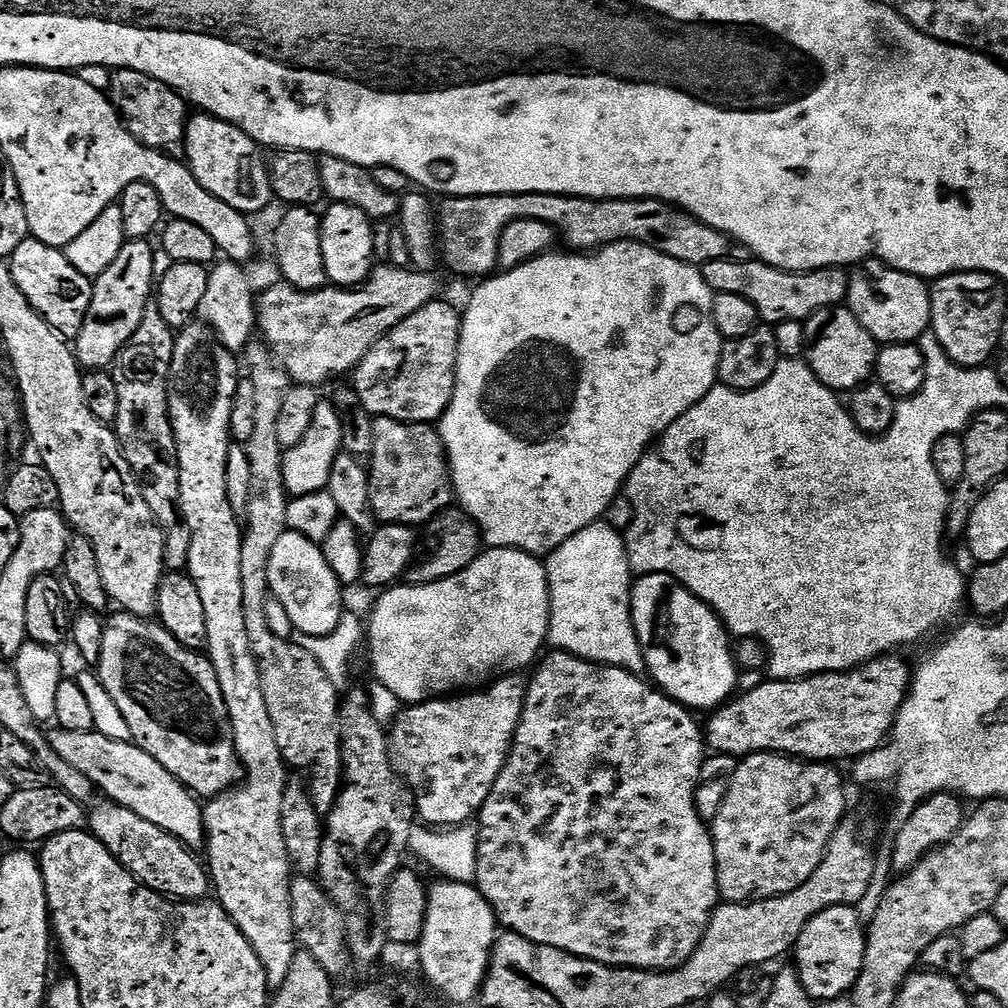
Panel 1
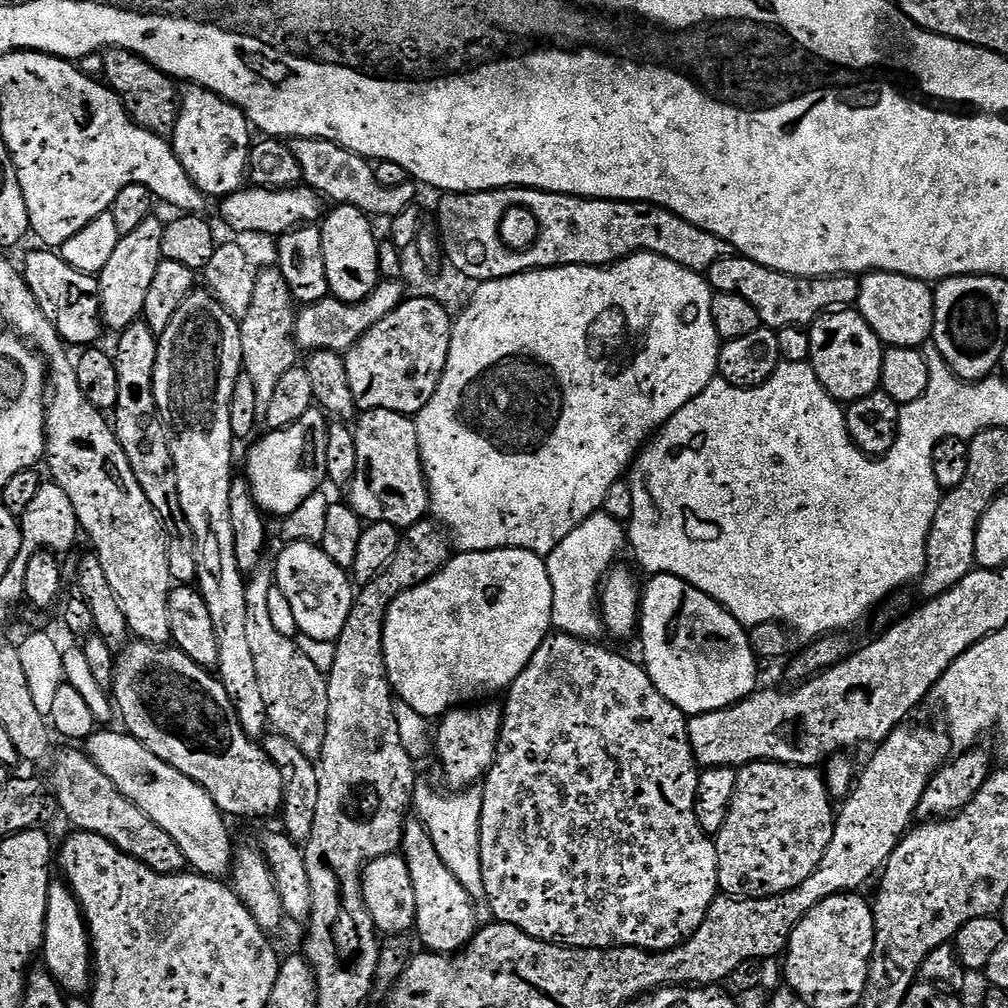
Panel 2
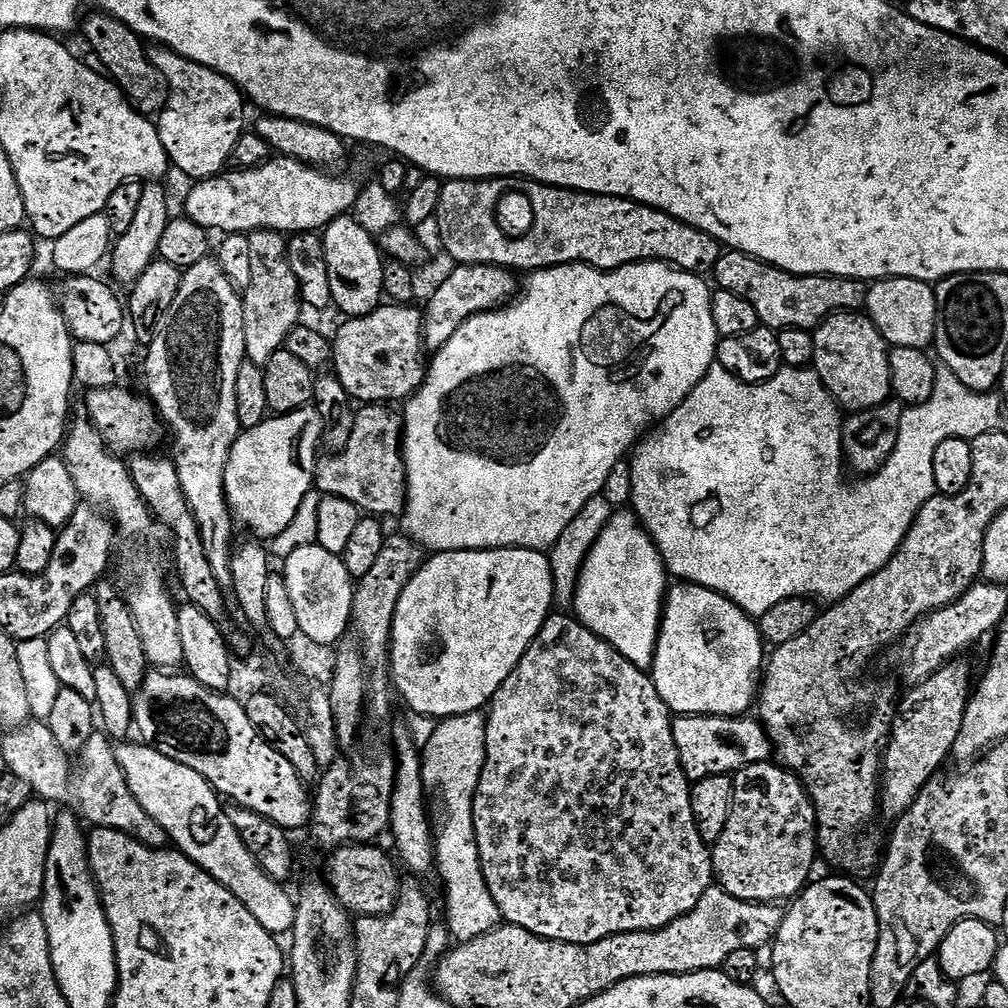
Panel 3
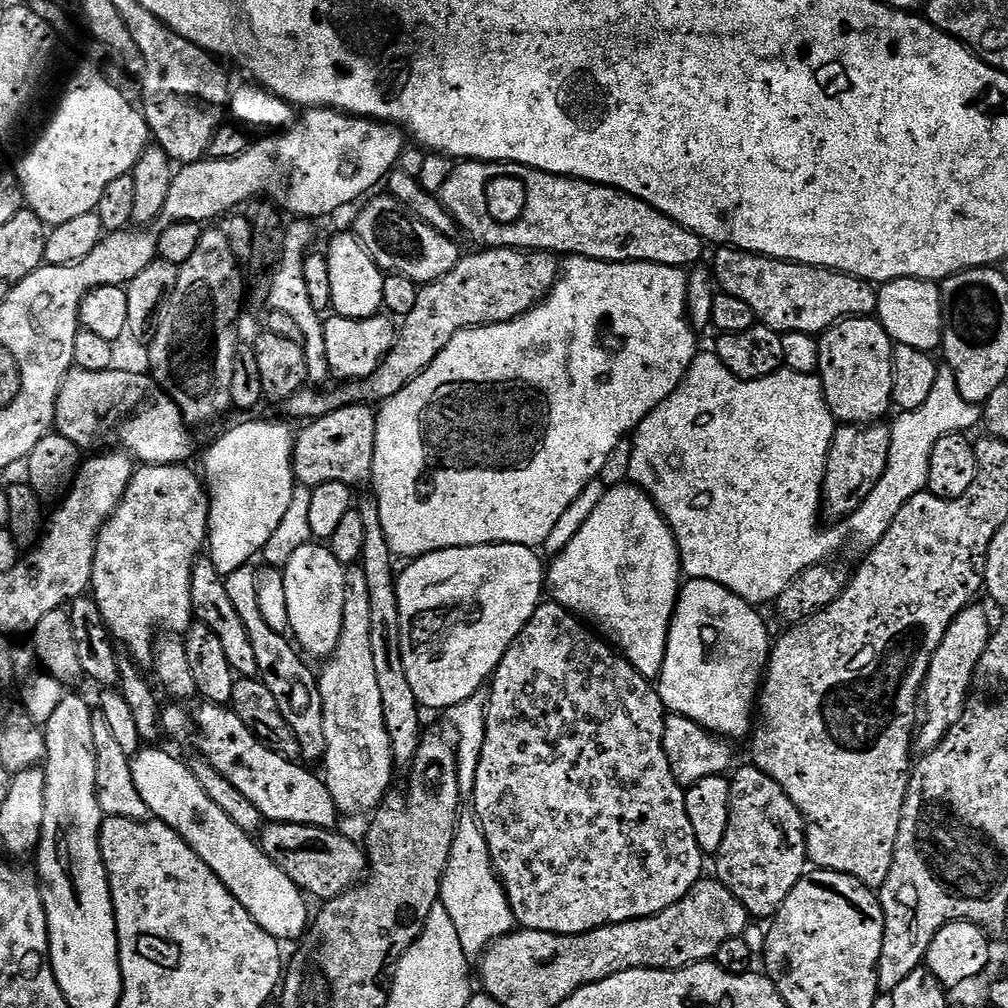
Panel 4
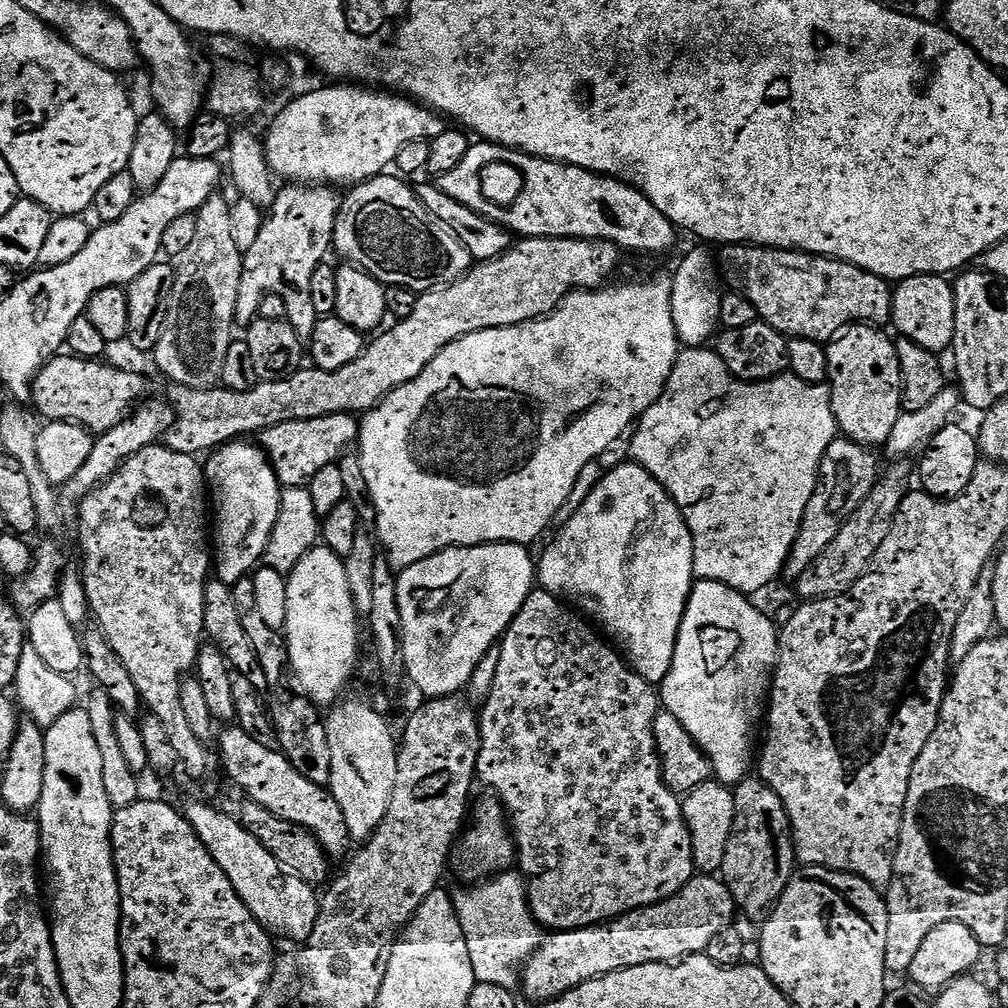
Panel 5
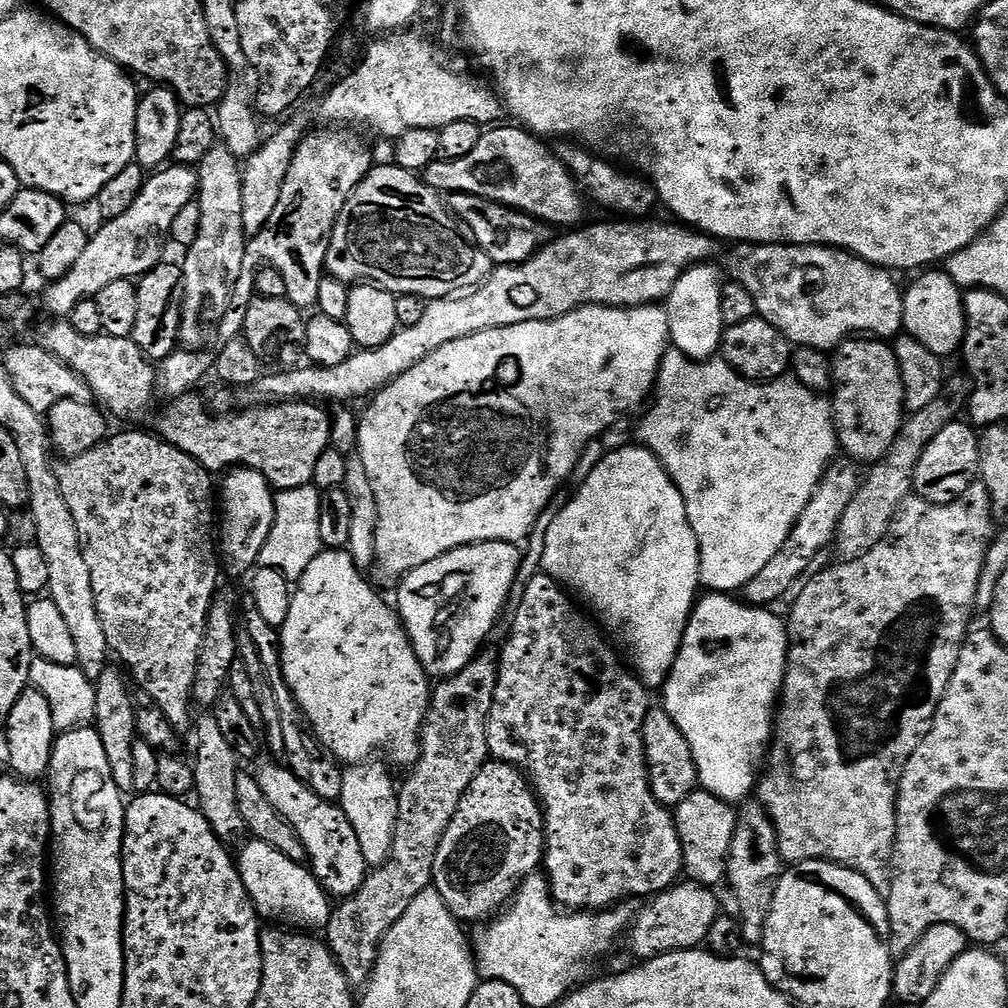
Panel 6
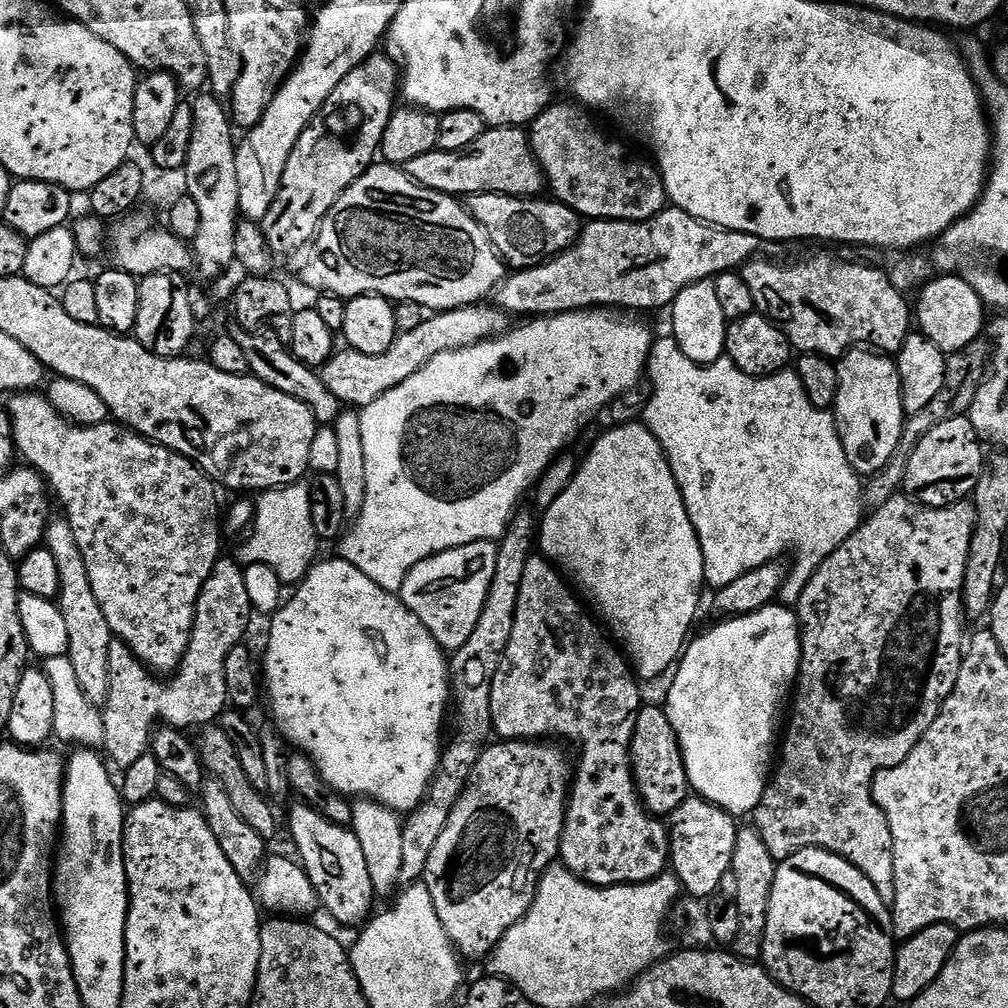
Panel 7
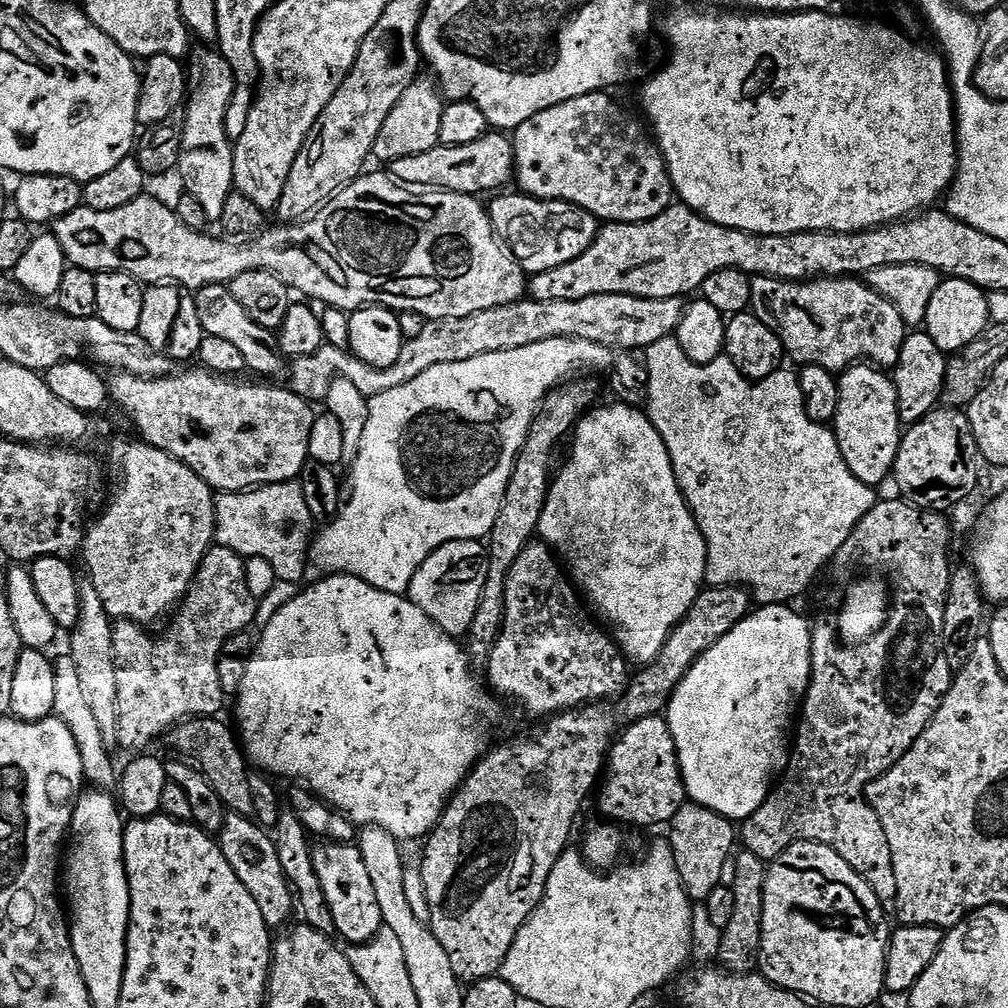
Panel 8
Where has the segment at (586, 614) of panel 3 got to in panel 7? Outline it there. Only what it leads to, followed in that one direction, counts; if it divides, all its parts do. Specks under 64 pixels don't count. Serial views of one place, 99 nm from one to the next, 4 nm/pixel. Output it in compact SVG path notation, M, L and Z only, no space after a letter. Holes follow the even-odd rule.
M643 423L620 424L617 428L612 428L609 432L602 433L593 442L592 449L588 452L588 457L581 462L580 469L572 476L572 481L553 498L552 505L544 512L544 520L542 516L539 521L538 548L544 559L551 560L557 569L571 581L575 591L589 605L592 603L596 607L597 613L595 612L595 615L603 621L606 628L606 623L608 623L609 629L607 628L607 631L614 637L615 643L622 649L623 655L630 661L635 675L641 681L658 679L668 667L671 669L679 661L690 640L688 631L691 630L692 623L696 620L696 611L700 608L700 588L703 589L705 587L704 559L702 558L702 546L698 542L698 534L690 522L690 514L686 510L684 499L678 490L678 482L668 465L666 454L662 450L658 438L654 438L652 431L649 428L645 428Z

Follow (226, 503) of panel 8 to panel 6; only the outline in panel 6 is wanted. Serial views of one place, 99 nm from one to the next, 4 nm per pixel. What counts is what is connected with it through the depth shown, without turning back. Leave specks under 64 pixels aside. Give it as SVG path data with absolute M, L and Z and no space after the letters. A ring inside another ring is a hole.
M313 483L275 493L274 526L270 530L270 538L266 538L266 546L262 546L259 567L278 570L290 582L300 581L302 574L306 574L306 566L310 566L310 562L314 562L314 558L318 558L324 548L320 525L321 495L321 489Z

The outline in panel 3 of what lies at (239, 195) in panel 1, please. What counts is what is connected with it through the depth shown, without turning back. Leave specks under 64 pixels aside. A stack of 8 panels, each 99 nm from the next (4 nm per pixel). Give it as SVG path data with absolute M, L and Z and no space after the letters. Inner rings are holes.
M149 47L148 59L156 68L156 75L160 77L166 93L158 113L158 127L171 167L189 176L192 182L219 176L229 167L234 146L246 130L244 93L233 80L228 80L213 68L190 62L169 48Z

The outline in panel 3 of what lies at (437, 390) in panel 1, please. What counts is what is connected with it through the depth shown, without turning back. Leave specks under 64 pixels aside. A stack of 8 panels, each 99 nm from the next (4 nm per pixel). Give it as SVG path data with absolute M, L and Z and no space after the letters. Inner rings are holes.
M385 303L365 316L354 316L343 321L345 324L336 332L331 341L331 363L335 366L334 375L342 382L353 401L361 400L361 405L383 405L384 400L407 401L424 381L426 375L426 349L424 346L424 313L409 304Z

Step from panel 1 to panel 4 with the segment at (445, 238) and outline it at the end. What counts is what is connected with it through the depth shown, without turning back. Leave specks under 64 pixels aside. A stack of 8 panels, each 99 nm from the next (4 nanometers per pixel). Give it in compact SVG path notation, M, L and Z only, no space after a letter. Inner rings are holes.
M466 160L453 167L446 186L438 193L446 210L477 240L477 245L488 248L519 248L529 252L550 252L561 257L585 256L591 260L607 260L609 264L629 262L647 262L661 264L671 268L691 269L699 265L704 256L706 241L689 228L683 228L654 206L620 192L617 188L608 188L605 184L591 184L585 180L574 180L571 176L555 176L542 170L527 168L521 164L487 164L485 160ZM498 184L514 184L524 192L518 222L503 224L497 213L492 213L492 196L488 192L495 190Z

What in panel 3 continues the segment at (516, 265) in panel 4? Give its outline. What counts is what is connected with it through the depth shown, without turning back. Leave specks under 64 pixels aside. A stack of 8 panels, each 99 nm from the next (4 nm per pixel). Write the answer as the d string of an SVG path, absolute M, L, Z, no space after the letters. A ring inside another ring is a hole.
M462 264L454 268L446 282L435 291L434 296L427 300L424 313L424 346L429 353L435 354L454 334L458 334L458 326L466 322L470 317L483 312L494 312L498 308L505 307L517 295L518 280L509 269L490 266L489 264Z

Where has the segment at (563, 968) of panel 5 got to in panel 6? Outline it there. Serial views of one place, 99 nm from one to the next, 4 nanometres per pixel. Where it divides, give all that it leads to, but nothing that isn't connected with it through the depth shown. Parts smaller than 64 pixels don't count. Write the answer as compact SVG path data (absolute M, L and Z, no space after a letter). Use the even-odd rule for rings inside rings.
M677 882L665 892L657 892L645 904L648 905L641 912L635 913L626 932L628 948L640 962L664 952L685 952L687 948L701 947L707 941L710 926L714 926L717 916L721 915L720 897L706 884Z

